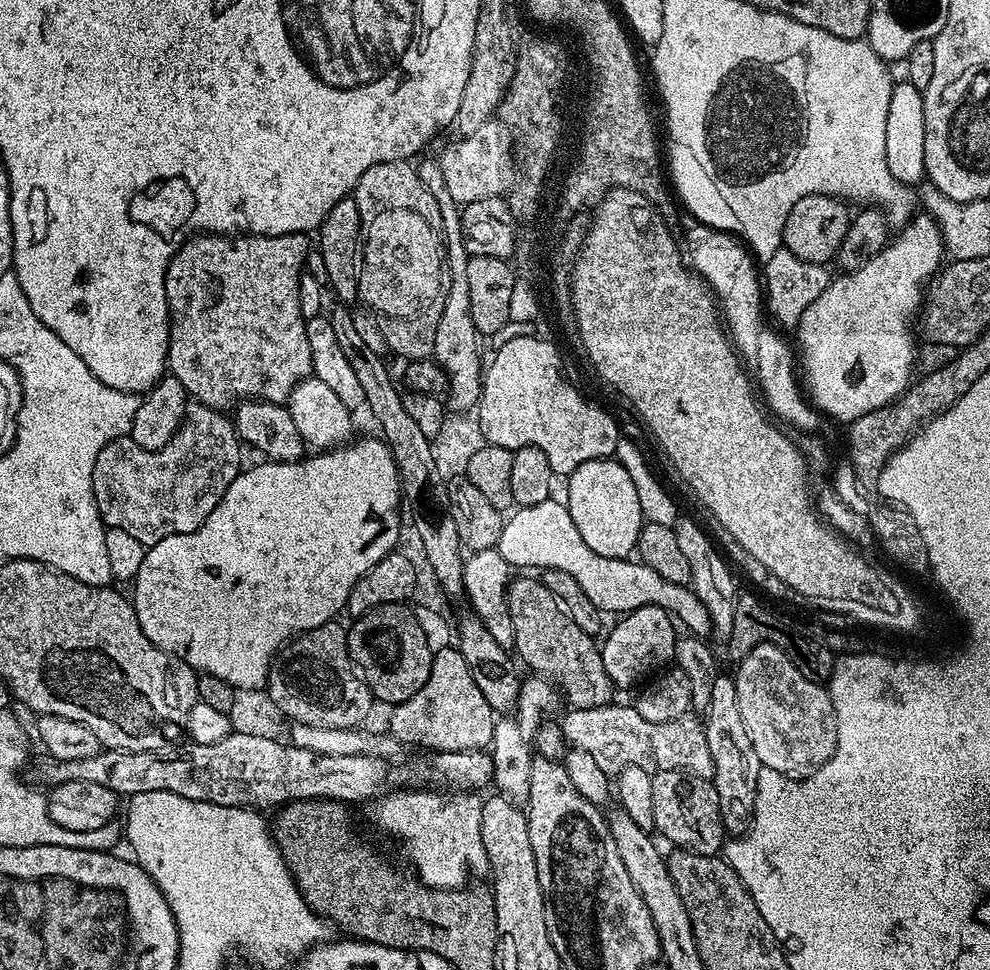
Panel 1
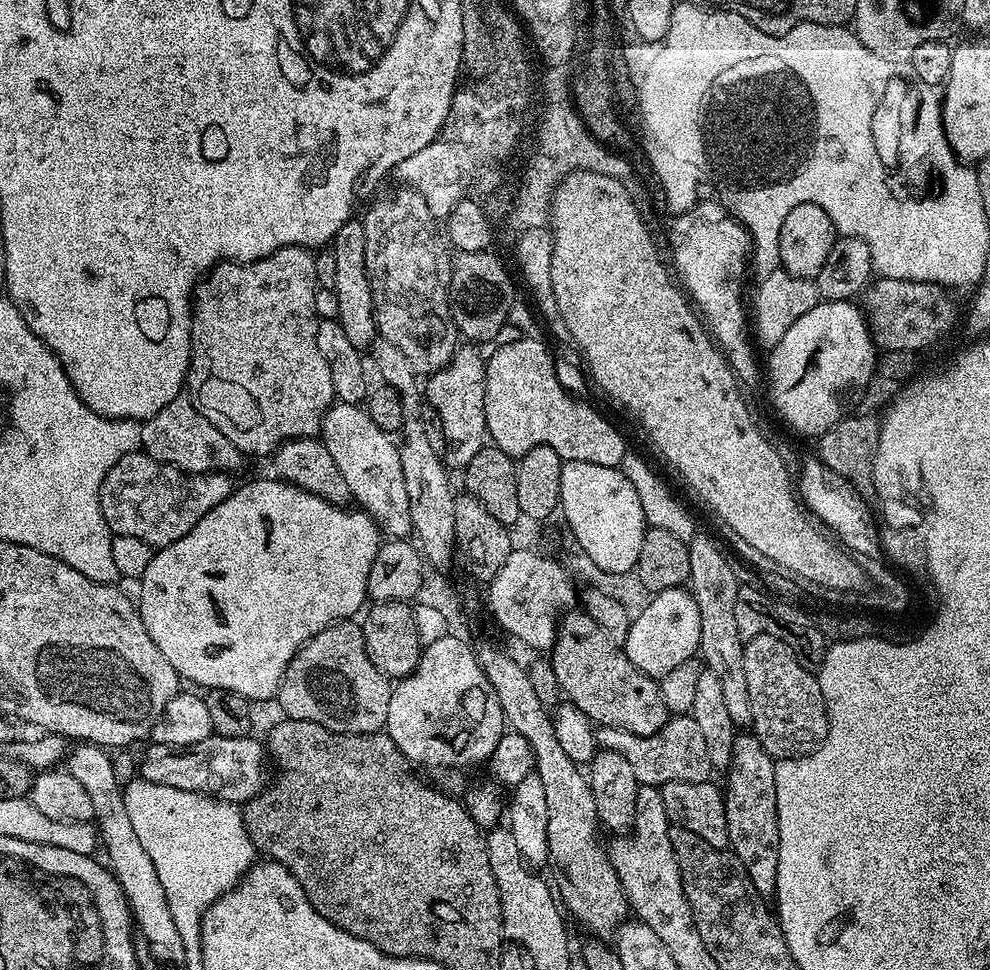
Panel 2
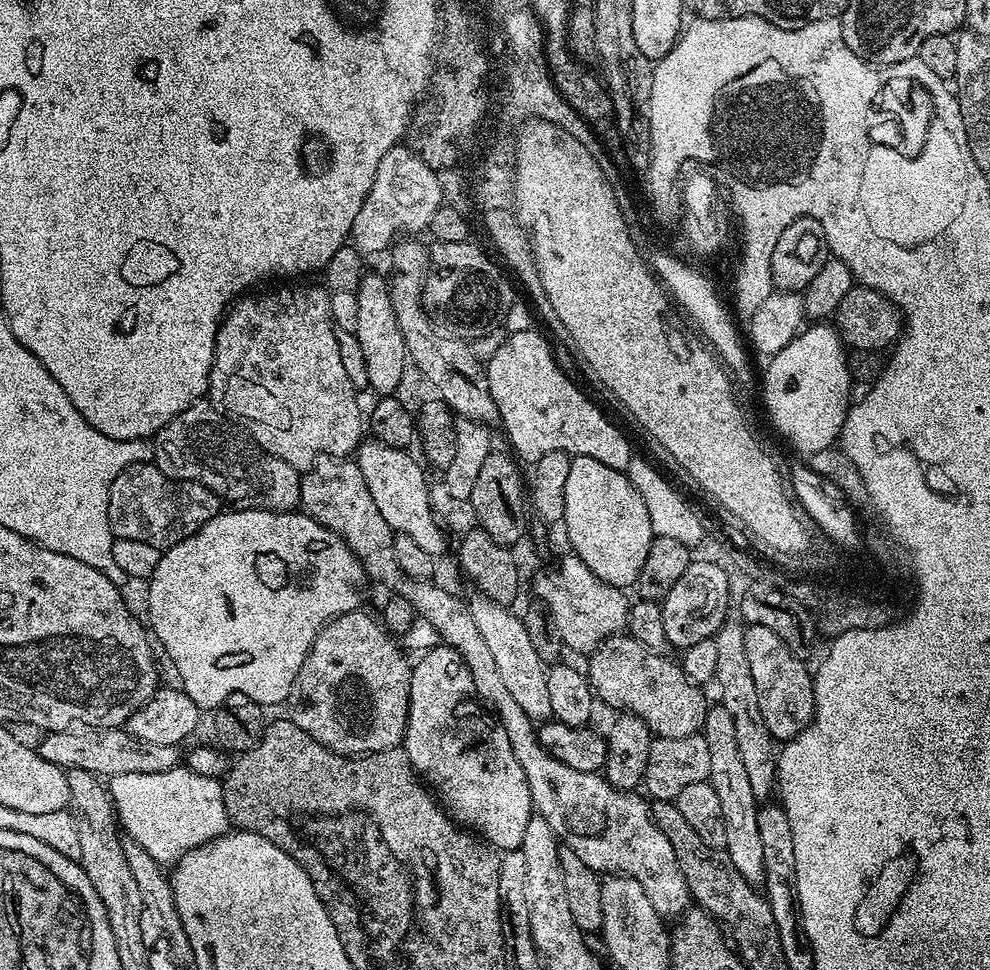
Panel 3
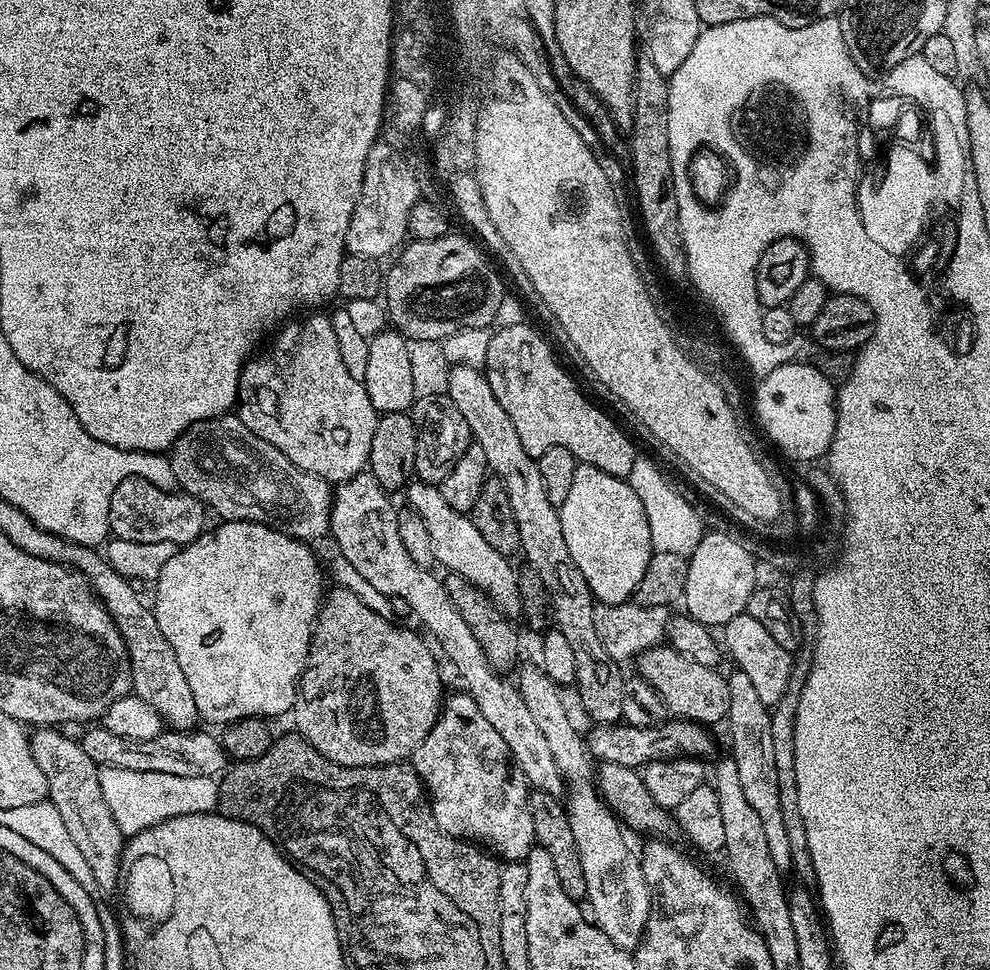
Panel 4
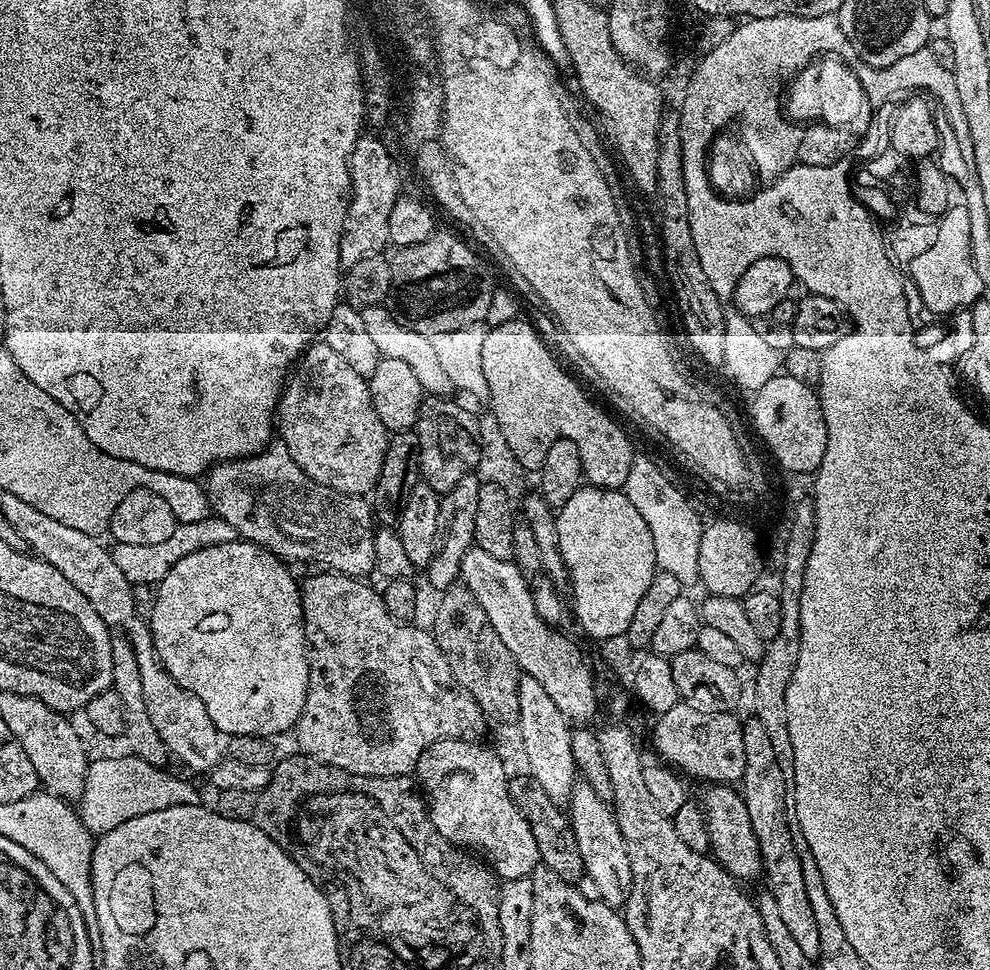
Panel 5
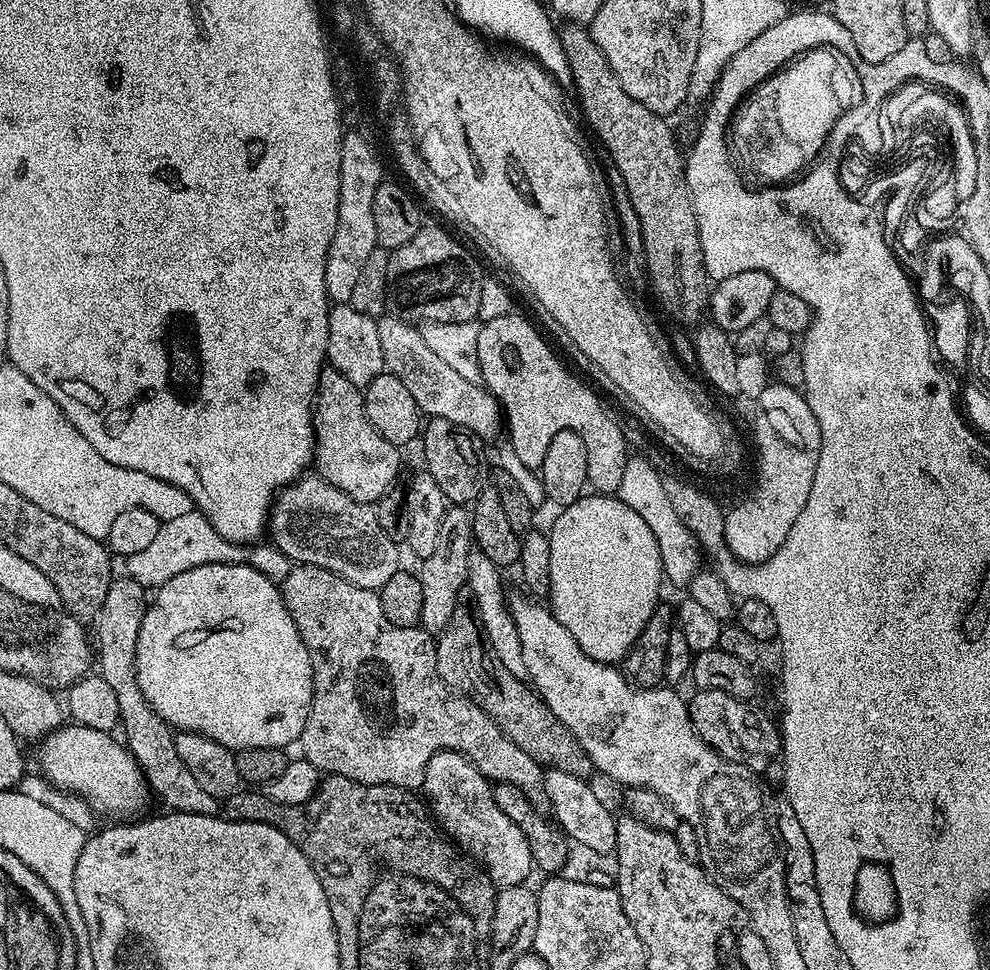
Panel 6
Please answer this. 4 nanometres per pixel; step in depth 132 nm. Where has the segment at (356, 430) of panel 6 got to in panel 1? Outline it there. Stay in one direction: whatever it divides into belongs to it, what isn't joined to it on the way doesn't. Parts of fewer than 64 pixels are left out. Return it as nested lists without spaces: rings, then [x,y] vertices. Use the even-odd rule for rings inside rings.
[[[303,232],[281,236],[197,234],[174,254],[164,279],[168,299],[166,368],[195,403],[217,410],[231,409],[242,400],[284,404],[299,380],[312,375],[306,321],[298,302],[300,277],[310,251],[308,240]]]

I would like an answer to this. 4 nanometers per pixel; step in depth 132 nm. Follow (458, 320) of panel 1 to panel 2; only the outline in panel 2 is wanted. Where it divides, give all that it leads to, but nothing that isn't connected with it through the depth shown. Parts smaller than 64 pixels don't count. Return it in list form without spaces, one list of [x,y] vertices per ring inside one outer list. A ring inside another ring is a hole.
[[[464,342],[457,347],[445,368],[431,373],[423,385],[427,407],[433,408],[442,418],[445,434],[445,452],[442,457],[449,469],[463,470],[486,446],[486,370],[485,360],[471,343]]]

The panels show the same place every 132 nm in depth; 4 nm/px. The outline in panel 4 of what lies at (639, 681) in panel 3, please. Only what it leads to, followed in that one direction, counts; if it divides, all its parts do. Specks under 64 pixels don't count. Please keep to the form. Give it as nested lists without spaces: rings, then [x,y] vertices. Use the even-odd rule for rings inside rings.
[[[661,646],[646,650],[634,661],[635,671],[662,698],[665,709],[673,717],[690,720],[694,724],[713,726],[725,719],[730,710],[730,690],[723,671],[702,666],[694,662],[694,658],[686,658],[686,654],[678,654],[670,646]]]

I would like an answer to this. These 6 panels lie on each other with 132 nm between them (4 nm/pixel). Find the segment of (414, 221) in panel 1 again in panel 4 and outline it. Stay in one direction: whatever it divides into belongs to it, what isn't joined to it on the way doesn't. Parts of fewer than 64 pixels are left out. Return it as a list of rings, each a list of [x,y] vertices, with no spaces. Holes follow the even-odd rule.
[[[467,364],[449,367],[448,391],[446,395],[458,406],[458,414],[466,422],[471,439],[486,454],[488,471],[495,479],[506,486],[506,498],[510,498],[510,510],[514,510],[514,522],[518,522],[518,538],[520,539],[520,552],[525,556],[527,567],[542,578],[546,591],[550,593],[550,606],[552,607],[552,623],[566,637],[568,645],[574,649],[574,663],[576,665],[576,683],[574,691],[580,695],[580,704],[584,707],[586,715],[592,719],[593,725],[615,724],[622,717],[622,690],[624,689],[625,673],[620,673],[621,665],[610,654],[606,654],[606,646],[598,638],[598,630],[594,630],[594,610],[596,604],[586,578],[582,578],[582,570],[578,570],[578,562],[570,558],[570,550],[566,550],[566,538],[562,534],[560,510],[557,505],[550,502],[546,494],[546,485],[542,482],[540,461],[535,456],[526,454],[522,441],[518,439],[518,430],[514,430],[514,422],[510,422],[510,414],[502,410],[502,402],[494,398],[494,390],[490,390],[490,382],[483,371],[471,368]]]

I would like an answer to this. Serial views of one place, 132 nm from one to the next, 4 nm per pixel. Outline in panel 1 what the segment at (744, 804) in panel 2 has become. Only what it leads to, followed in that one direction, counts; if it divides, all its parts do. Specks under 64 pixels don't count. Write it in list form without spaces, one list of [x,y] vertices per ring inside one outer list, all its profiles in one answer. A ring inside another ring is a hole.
[[[717,675],[712,682],[710,702],[702,716],[706,742],[710,742],[710,758],[714,758],[714,774],[711,781],[718,790],[718,806],[722,814],[724,831],[743,834],[752,823],[754,798],[758,790],[758,774],[762,767],[758,754],[754,754],[754,742],[742,722],[742,710],[738,710],[738,690],[731,675]]]

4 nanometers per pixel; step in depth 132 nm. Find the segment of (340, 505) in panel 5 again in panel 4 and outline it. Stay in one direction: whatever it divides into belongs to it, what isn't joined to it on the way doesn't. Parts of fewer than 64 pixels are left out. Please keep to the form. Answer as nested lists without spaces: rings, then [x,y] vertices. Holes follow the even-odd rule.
[[[239,415],[194,422],[172,445],[170,459],[177,485],[201,500],[209,513],[217,512],[221,521],[254,522],[305,542],[329,535],[333,489],[328,481],[294,466],[282,450],[251,432]]]

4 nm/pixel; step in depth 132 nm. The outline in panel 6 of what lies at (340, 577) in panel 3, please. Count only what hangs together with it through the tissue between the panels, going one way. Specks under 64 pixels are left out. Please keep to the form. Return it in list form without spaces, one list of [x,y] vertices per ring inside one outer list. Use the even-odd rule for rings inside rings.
[[[211,564],[194,566],[194,570],[177,574],[175,578],[170,578],[170,582],[155,589],[153,596],[156,597],[151,597],[142,618],[142,630],[138,630],[136,651],[138,686],[142,686],[142,694],[146,694],[146,702],[150,702],[152,709],[173,729],[197,732],[233,750],[254,746],[287,749],[288,744],[295,745],[306,726],[312,705],[312,655],[306,650],[298,634],[298,626],[294,626],[294,618],[290,618],[290,610],[286,610],[284,593],[276,583],[245,564]]]

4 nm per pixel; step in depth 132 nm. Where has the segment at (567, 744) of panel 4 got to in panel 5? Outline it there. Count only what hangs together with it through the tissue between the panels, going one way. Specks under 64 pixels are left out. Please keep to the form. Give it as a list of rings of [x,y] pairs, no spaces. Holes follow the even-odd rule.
[[[577,782],[566,805],[568,819],[572,821],[574,838],[578,838],[578,851],[582,854],[587,879],[596,887],[595,895],[614,909],[619,909],[628,897],[632,885],[630,858],[626,854],[626,842],[622,830],[618,830],[616,814],[609,801],[603,800],[585,782]]]

